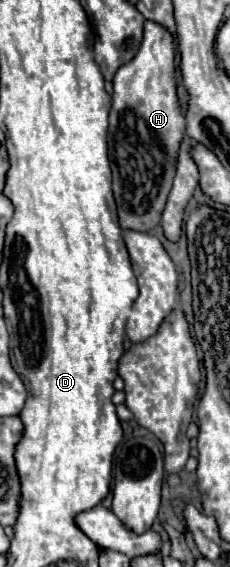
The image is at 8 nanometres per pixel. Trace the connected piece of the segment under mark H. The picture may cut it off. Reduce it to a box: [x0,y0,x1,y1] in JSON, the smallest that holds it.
[108,22,186,232]

